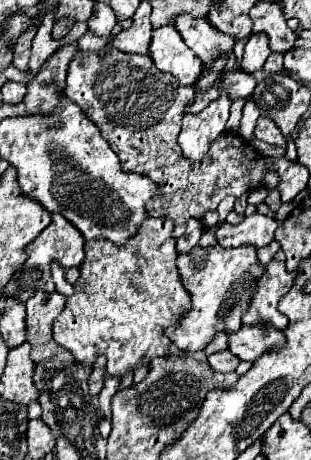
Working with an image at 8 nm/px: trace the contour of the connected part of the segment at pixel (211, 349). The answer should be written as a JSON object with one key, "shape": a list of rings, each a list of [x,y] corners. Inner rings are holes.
{"shape":[[[218,333],[216,339],[212,339],[212,343],[204,349],[206,355],[212,355],[212,353],[218,353],[218,351],[224,351],[228,349],[228,335],[226,333]]]}

